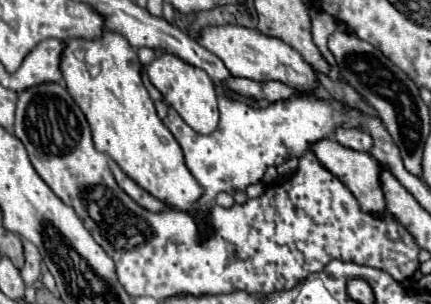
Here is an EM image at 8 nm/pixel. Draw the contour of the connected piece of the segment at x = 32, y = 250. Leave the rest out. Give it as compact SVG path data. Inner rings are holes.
M22 239L22 245L24 245L24 257L26 257L26 265L20 271L22 279L26 281L26 285L36 285L42 273L42 255L38 247L34 247L34 243L30 243L28 239Z

